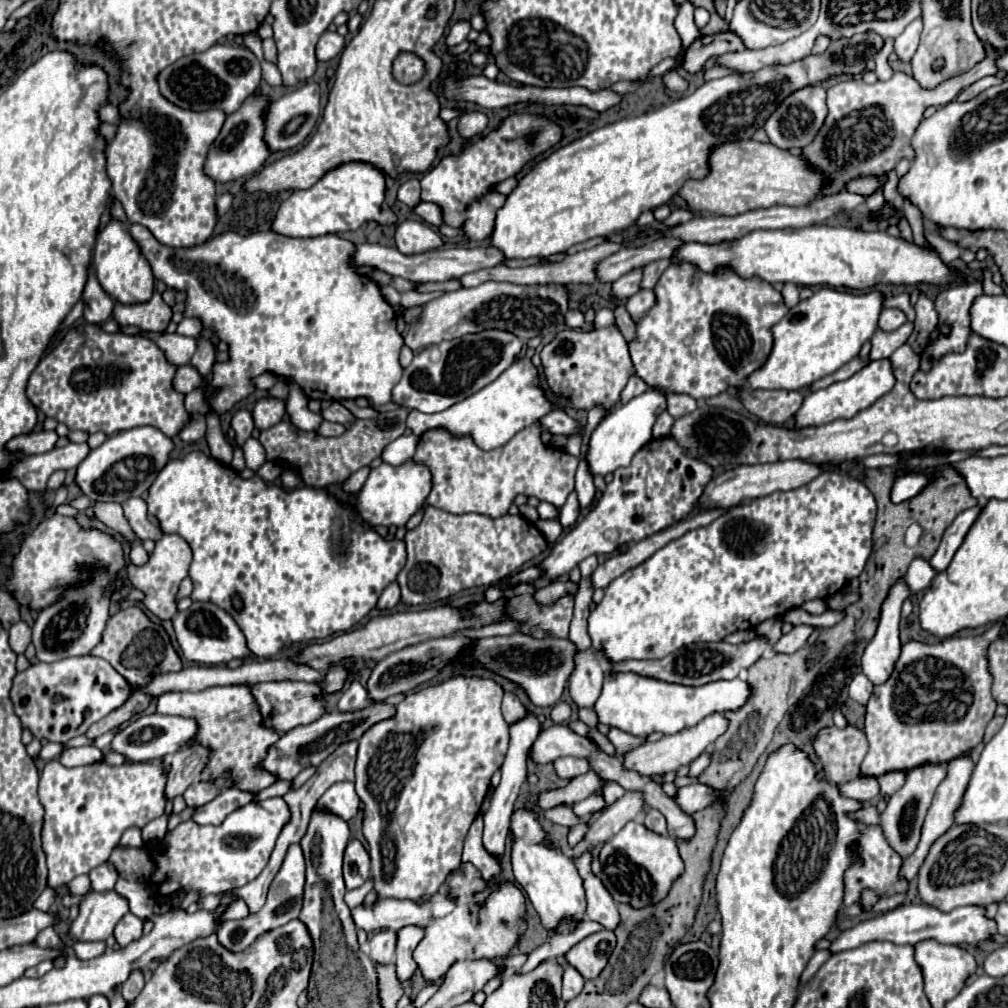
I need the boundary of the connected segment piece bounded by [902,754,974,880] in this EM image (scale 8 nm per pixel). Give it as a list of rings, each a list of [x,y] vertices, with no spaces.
[[[970,754],[960,756],[960,758],[952,758],[952,760],[946,764],[946,778],[944,778],[944,782],[940,782],[940,786],[936,788],[934,802],[932,802],[932,806],[930,806],[930,810],[928,810],[928,816],[926,816],[926,822],[924,822],[924,828],[922,828],[920,844],[918,844],[916,852],[914,852],[910,858],[906,858],[904,864],[902,864],[902,876],[906,876],[906,880],[912,880],[912,878],[918,874],[918,870],[920,870],[920,866],[922,866],[922,862],[924,862],[928,850],[930,850],[930,846],[954,824],[954,810],[956,810],[956,808],[960,806],[960,802],[962,802],[962,794],[964,794],[964,790],[966,790],[966,786],[968,786],[968,780],[970,780],[972,770],[974,770],[974,762],[972,762]]]

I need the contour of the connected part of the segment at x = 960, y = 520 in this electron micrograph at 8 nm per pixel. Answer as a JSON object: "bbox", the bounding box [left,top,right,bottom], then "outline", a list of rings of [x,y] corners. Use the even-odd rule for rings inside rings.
{"bbox":[930,506,982,572],"outline":[[[980,506],[964,510],[962,514],[956,516],[956,520],[954,520],[954,522],[950,524],[950,528],[944,532],[944,538],[942,538],[942,542],[940,542],[938,550],[936,550],[936,554],[930,558],[930,566],[932,566],[936,572],[942,572],[942,570],[948,568],[952,556],[954,556],[956,550],[960,548],[964,536],[968,534],[970,526],[972,526],[974,520],[978,518],[980,510],[982,510]]]}

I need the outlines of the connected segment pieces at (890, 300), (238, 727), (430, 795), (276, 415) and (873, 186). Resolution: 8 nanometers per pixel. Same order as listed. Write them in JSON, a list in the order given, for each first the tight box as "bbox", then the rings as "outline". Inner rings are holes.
[{"bbox":[883,293,915,322],"outline":[[[907,293],[886,297],[883,304],[883,309],[885,308],[898,308],[902,311],[909,312],[909,321],[914,322],[915,320],[915,310],[911,305],[910,296]]]},{"bbox":[156,684,280,794],"outline":[[[246,684],[216,686],[200,692],[168,692],[158,698],[156,712],[196,718],[200,722],[200,746],[208,748],[210,752],[210,762],[200,772],[200,780],[212,780],[224,772],[230,772],[234,788],[252,794],[272,786],[272,782],[278,780],[274,774],[268,774],[268,770],[262,768],[262,762],[268,748],[280,740],[280,734],[264,726],[264,718],[260,718],[256,700]]]},{"bbox":[356,676,510,902],"outline":[[[456,676],[450,678],[448,682],[440,686],[428,686],[418,692],[408,692],[406,700],[398,704],[396,716],[388,718],[384,722],[374,724],[364,736],[360,738],[360,748],[358,748],[358,760],[356,760],[356,794],[364,802],[364,838],[368,840],[368,852],[372,858],[372,880],[374,880],[374,892],[380,898],[396,898],[396,900],[412,900],[412,902],[424,902],[424,898],[432,898],[444,884],[446,876],[460,864],[462,856],[462,846],[464,838],[468,834],[470,824],[480,812],[480,804],[490,788],[490,778],[492,774],[502,766],[510,734],[508,734],[508,724],[502,716],[500,710],[500,698],[504,696],[502,688],[494,680],[486,678],[466,678],[466,676]]]},{"bbox":[252,398,286,430],"outline":[[[262,398],[262,400],[258,400],[258,404],[252,410],[254,424],[256,424],[256,428],[266,430],[266,428],[278,424],[282,420],[284,412],[286,412],[286,402],[284,400],[280,400],[280,398]]]},{"bbox":[846,174,888,196],"outline":[[[880,174],[876,178],[856,178],[856,182],[848,182],[846,190],[852,194],[860,194],[860,196],[870,196],[874,194],[878,188],[882,188],[888,182],[888,174]]]}]

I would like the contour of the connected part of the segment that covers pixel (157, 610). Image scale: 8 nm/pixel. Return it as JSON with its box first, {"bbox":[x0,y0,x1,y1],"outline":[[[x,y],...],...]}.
{"bbox":[128,534,192,620],"outline":[[[163,534],[162,538],[156,542],[156,550],[152,552],[150,560],[146,566],[128,566],[128,580],[134,588],[142,590],[146,594],[144,606],[154,612],[160,620],[170,620],[176,614],[176,590],[180,582],[188,574],[188,566],[192,562],[192,550],[184,538],[178,534]]]}

